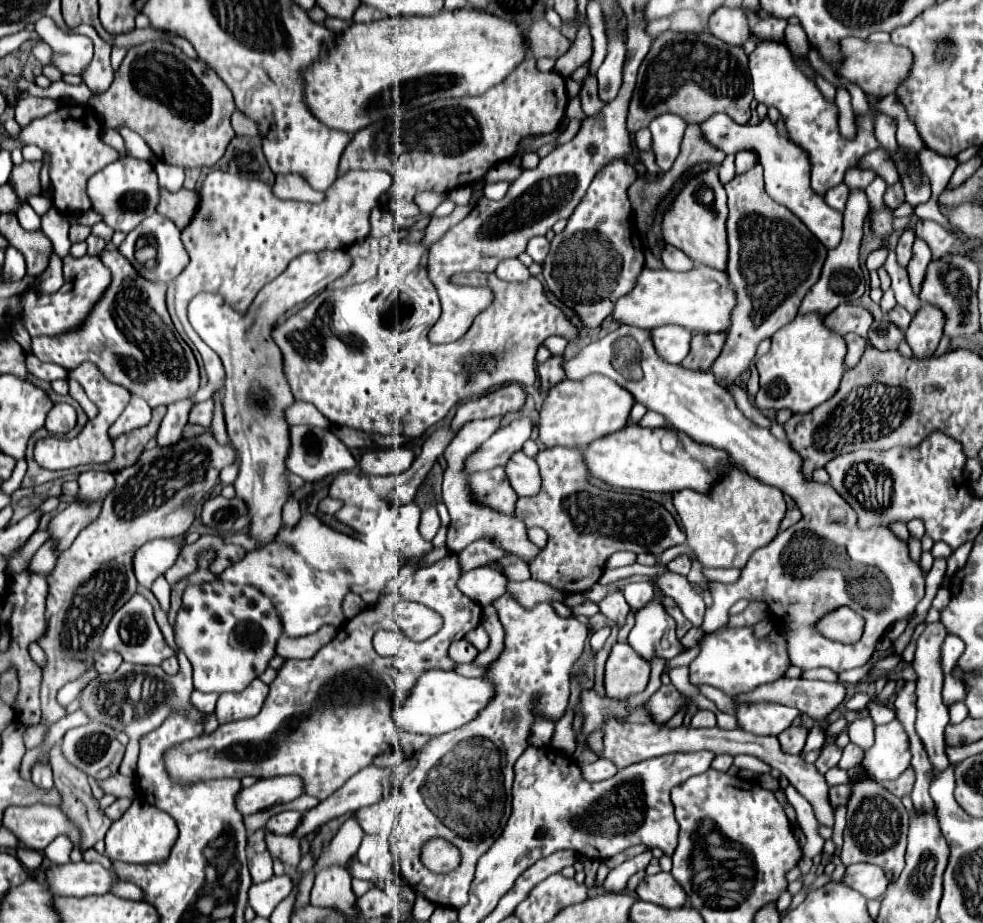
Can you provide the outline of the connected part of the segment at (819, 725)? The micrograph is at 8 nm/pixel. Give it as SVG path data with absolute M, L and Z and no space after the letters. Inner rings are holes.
M777 679L773 683L765 683L765 685L759 685L755 687L753 691L749 693L741 693L737 697L733 697L735 705L741 705L741 703L761 703L761 701L767 701L767 703L779 703L779 705L787 705L787 707L795 707L799 709L801 713L809 715L813 719L813 727L809 731L809 737L807 737L807 743L805 743L805 751L813 751L813 749L819 749L825 741L825 731L827 731L827 719L829 715L843 703L845 699L845 685L843 683L825 683L825 681L807 681L807 679Z

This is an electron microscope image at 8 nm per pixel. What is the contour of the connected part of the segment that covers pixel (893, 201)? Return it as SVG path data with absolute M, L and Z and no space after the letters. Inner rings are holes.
M901 181L891 185L891 187L887 187L887 191L885 191L885 205L889 209L897 209L903 201L905 201L905 191L903 191Z

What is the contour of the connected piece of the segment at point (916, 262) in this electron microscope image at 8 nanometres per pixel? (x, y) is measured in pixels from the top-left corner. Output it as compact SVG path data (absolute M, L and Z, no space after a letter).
M917 239L913 245L913 257L907 265L909 283L911 283L911 289L915 295L919 295L919 291L921 291L921 283L925 279L925 271L927 271L929 261L931 261L929 259L929 247L925 247L925 243L921 243L921 239Z

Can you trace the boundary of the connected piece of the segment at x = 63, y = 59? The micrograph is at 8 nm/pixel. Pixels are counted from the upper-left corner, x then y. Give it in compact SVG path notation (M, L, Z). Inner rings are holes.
M39 19L35 23L35 31L43 35L43 41L51 47L51 65L61 73L81 75L81 71L89 65L93 57L93 43L89 37L63 33L51 19Z

